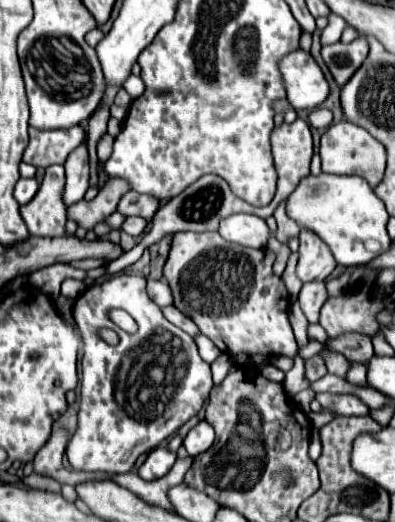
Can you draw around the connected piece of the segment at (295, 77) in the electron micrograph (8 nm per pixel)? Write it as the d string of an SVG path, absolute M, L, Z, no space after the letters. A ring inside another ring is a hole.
M298 48L280 62L282 82L294 110L312 110L328 96L328 82L310 52Z

